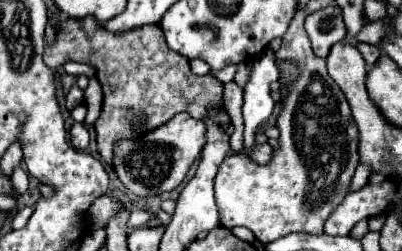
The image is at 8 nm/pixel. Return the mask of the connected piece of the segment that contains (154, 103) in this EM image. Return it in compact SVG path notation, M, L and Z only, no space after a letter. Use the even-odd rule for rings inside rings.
M89 16L85 20L63 20L61 32L57 34L55 44L51 48L47 46L43 60L53 70L67 60L83 62L97 70L95 76L103 88L101 114L95 122L97 150L107 164L113 164L117 140L137 140L139 134L155 130L177 112L189 112L195 120L209 116L209 120L219 126L231 124L231 116L223 106L223 84L211 74L195 76L189 68L189 60L167 46L159 26L151 24L137 32L127 32L125 36L113 36L111 32L105 32L97 20L89 20ZM137 52L139 72L123 72L135 70Z

